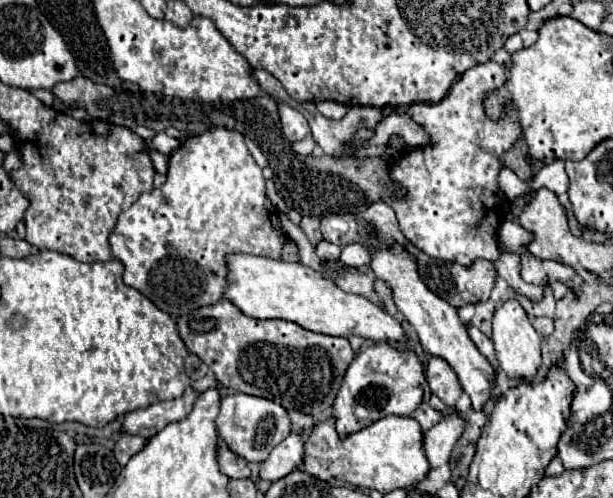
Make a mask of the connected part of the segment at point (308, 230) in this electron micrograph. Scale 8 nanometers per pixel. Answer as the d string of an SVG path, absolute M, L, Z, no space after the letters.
M303 216L303 220L301 220L301 230L307 234L307 238L309 238L309 242L313 244L313 246L317 246L317 242L321 240L321 230L319 230L319 220L315 220L315 218L307 218L307 216Z

